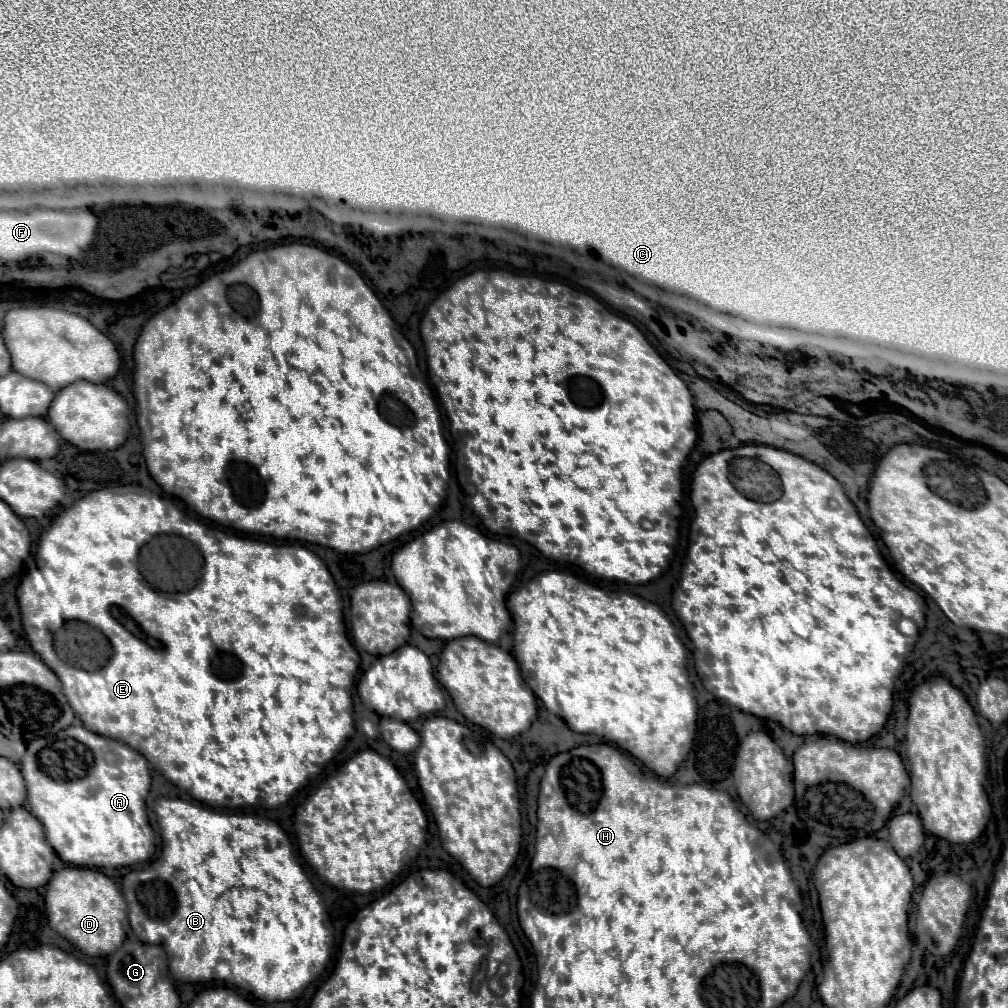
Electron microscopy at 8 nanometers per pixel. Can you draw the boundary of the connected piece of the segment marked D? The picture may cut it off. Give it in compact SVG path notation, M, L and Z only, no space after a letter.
M67 866L55 872L47 884L45 908L49 926L87 956L109 956L125 940L125 930L121 926L121 920L127 916L125 898L117 884L99 870Z

